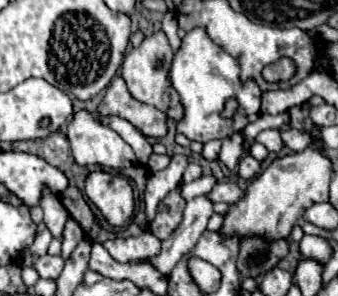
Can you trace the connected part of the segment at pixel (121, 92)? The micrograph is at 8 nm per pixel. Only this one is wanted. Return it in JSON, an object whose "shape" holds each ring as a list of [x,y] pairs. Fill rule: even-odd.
{"shape":[[[114,76],[110,86],[106,88],[106,94],[102,102],[98,104],[100,116],[120,116],[132,122],[144,136],[152,138],[164,138],[168,134],[168,118],[158,110],[156,106],[146,106],[144,102],[138,102],[126,88],[126,82],[122,76]]]}

